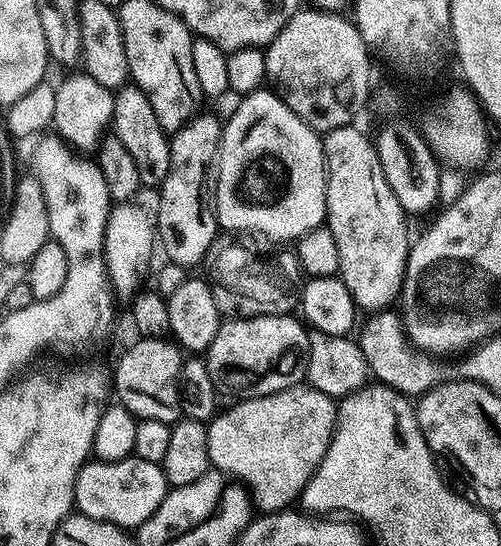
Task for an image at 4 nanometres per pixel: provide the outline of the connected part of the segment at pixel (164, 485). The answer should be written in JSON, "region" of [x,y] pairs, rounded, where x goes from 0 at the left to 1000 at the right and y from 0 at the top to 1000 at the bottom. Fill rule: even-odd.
{"region":[[[267,832],[250,842],[184,841],[160,857],[150,877],[148,929],[178,949],[232,960],[248,971],[275,969],[321,927],[337,888],[319,852],[289,846]]]}

